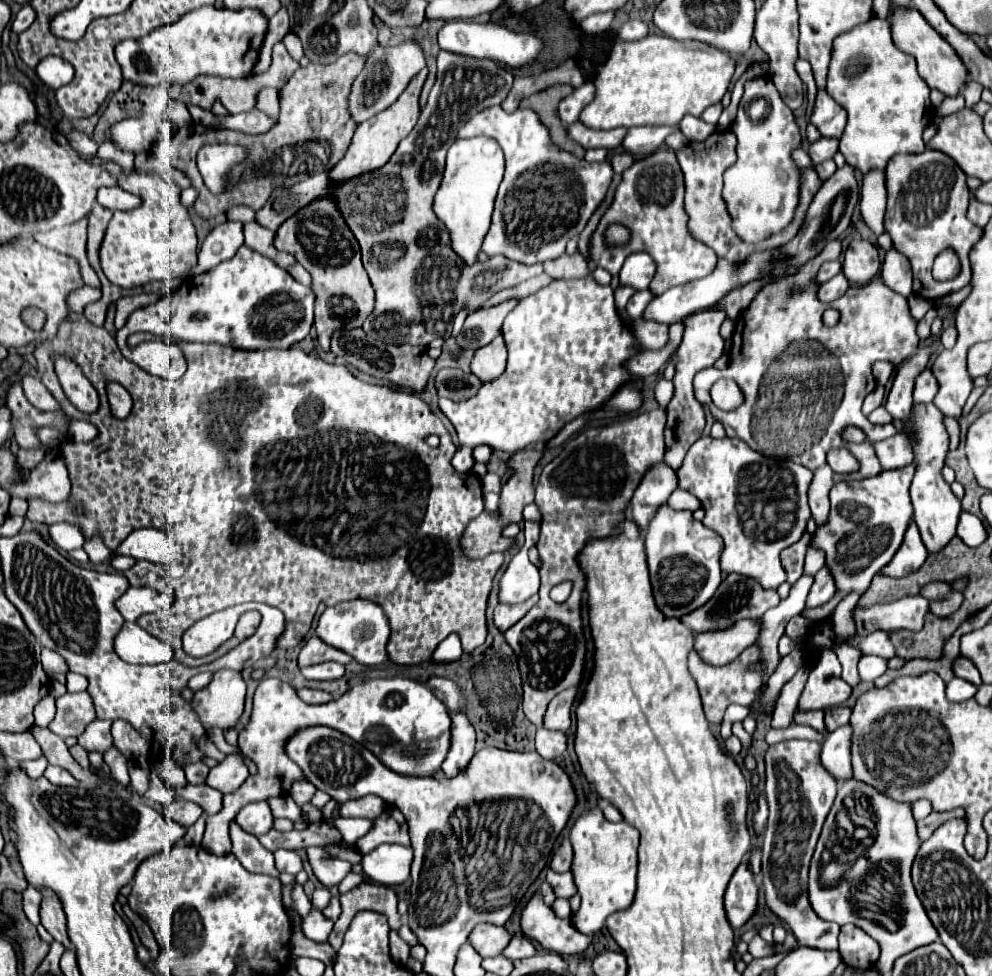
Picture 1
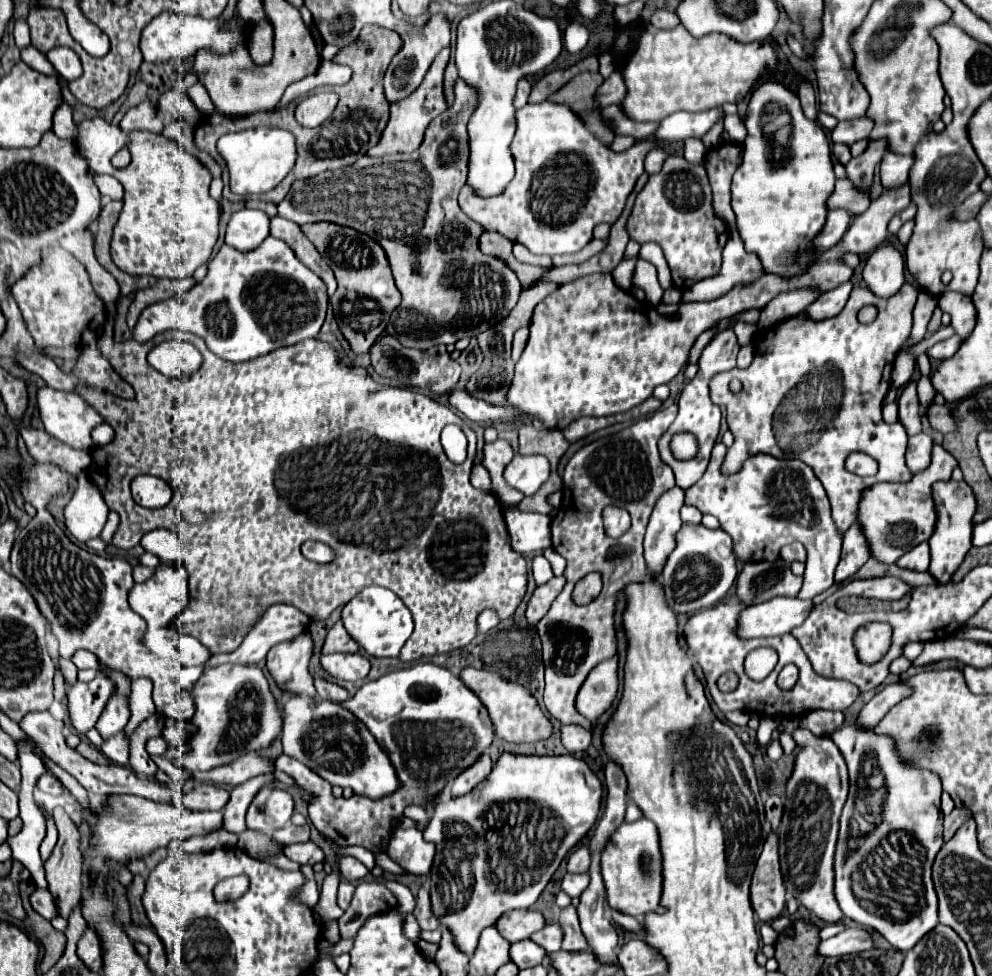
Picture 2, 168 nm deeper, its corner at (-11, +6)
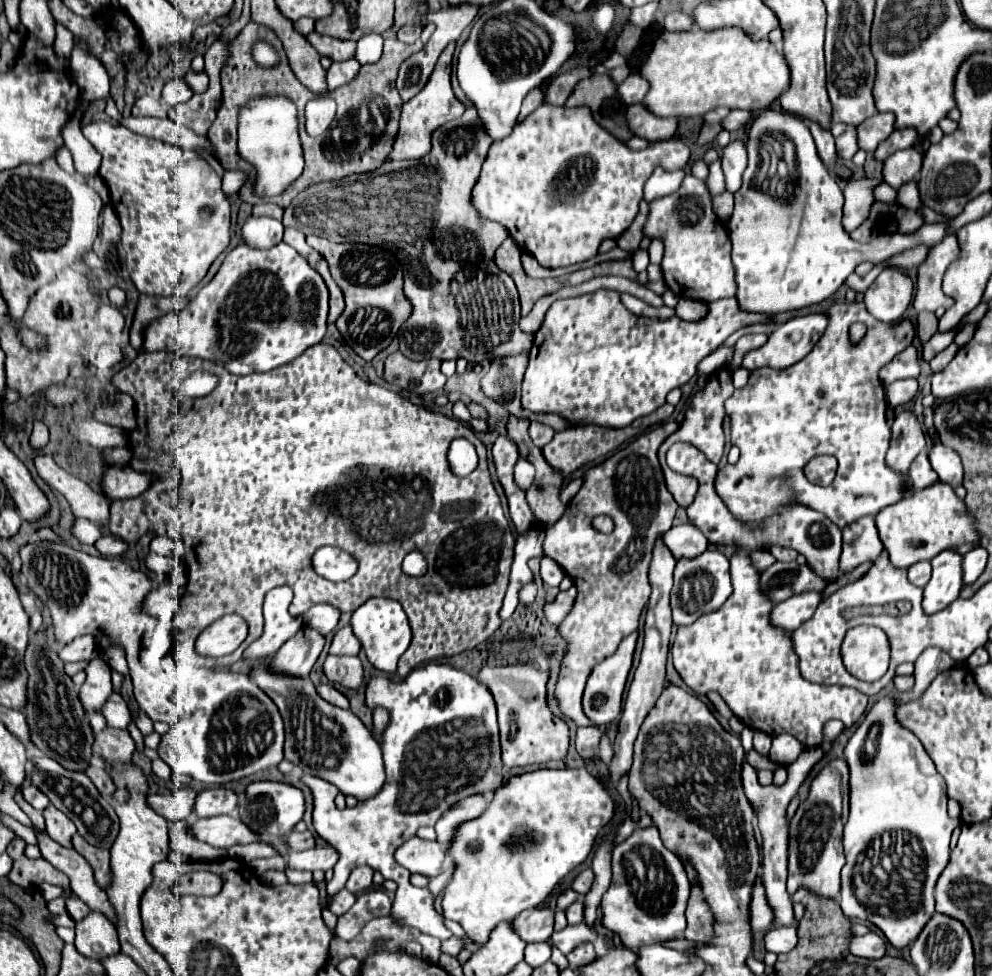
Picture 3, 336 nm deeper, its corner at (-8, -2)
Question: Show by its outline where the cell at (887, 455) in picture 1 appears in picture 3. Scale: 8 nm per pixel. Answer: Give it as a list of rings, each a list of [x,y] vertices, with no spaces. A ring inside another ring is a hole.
[[[921,452],[921,456],[917,456],[911,464],[911,470],[909,470],[909,478],[913,482],[913,488],[915,490],[923,490],[931,484],[935,484],[939,480],[937,472],[933,472],[931,464],[929,464],[929,458],[927,458],[927,452]]]

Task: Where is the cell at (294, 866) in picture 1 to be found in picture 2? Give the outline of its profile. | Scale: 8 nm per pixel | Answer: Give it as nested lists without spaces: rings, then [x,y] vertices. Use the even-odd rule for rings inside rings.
[[[314,842],[284,846],[284,856],[298,862],[298,864],[310,864],[310,866],[324,860],[324,852]]]

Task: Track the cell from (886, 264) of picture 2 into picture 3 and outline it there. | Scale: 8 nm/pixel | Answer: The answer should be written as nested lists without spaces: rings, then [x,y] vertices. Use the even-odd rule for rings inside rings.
[[[883,270],[865,292],[865,306],[879,322],[893,324],[903,318],[913,300],[913,280],[899,270]]]

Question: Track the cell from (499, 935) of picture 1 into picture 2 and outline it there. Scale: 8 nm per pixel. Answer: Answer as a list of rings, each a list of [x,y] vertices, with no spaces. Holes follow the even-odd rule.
[[[510,910],[506,912],[504,916],[500,916],[500,920],[496,922],[496,928],[498,932],[510,942],[520,942],[520,940],[526,940],[530,934],[542,930],[546,924],[544,924],[544,918],[540,912],[534,912],[534,910]]]

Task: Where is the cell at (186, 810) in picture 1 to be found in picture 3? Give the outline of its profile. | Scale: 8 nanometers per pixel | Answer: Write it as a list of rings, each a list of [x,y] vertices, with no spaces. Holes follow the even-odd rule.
[[[207,788],[199,792],[195,802],[195,814],[199,818],[211,818],[219,814],[233,814],[237,808],[237,794],[231,788]]]

